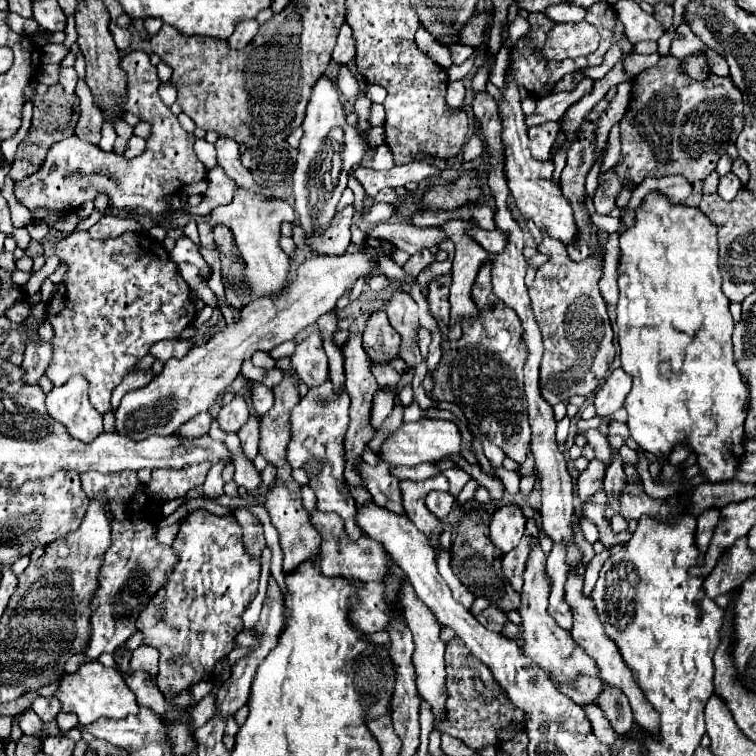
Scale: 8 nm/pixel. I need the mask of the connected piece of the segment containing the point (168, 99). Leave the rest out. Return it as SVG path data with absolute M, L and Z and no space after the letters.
M162 83L160 85L160 99L164 105L172 105L176 101L176 87L172 83Z

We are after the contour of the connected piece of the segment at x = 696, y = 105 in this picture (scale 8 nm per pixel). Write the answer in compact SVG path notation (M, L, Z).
M660 59L658 65L636 75L628 111L620 121L622 159L620 167L616 167L620 179L630 179L636 185L644 177L664 175L684 175L692 183L706 179L744 125L740 113L734 113L730 123L724 123L724 103L742 103L742 95L730 77L708 75L702 81L688 79L680 71L678 59Z

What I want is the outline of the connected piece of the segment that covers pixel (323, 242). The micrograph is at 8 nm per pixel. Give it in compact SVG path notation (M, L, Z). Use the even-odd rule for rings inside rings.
M348 205L342 211L336 213L336 217L330 223L330 229L326 235L318 237L310 237L308 245L310 249L322 253L322 255L340 255L348 249L350 245L350 221L354 217L354 207Z

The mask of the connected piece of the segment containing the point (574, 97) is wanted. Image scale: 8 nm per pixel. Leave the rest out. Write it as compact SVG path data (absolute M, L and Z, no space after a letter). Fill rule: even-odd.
M586 77L572 91L562 91L562 93L552 91L550 95L538 99L536 113L528 115L526 123L528 125L540 125L540 123L546 123L546 121L560 121L570 105L574 105L576 101L580 101L584 95L592 93L594 83L596 83L594 79Z

